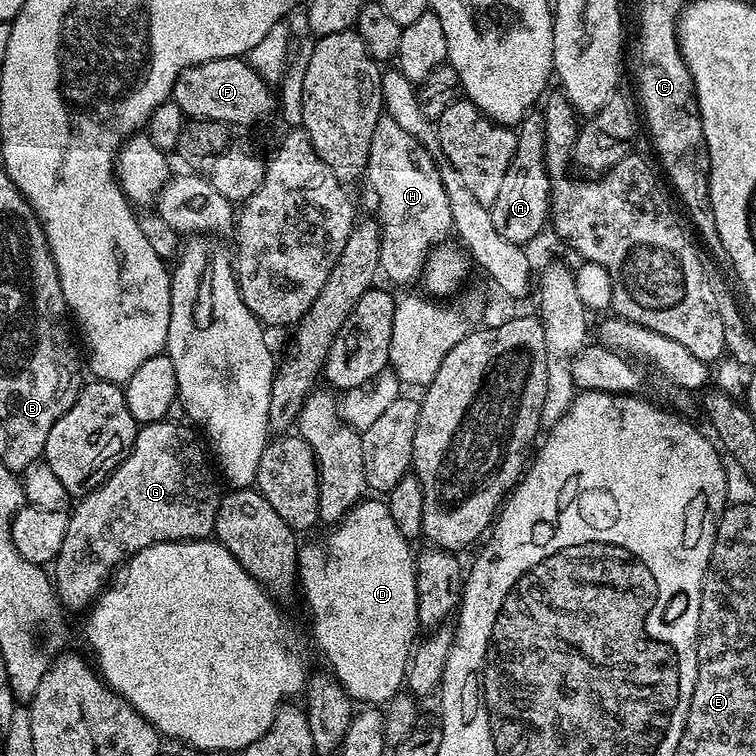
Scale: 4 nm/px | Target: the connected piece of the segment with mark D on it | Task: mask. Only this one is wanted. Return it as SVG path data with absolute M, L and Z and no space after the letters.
M365 498L356 507L348 511L348 515L339 524L329 527L328 532L321 540L316 540L313 544L308 544L299 549L298 552L298 588L304 591L304 600L308 603L308 612L312 615L312 636L316 639L316 644L320 647L322 655L328 659L331 675L335 676L344 689L348 691L353 701L364 706L384 706L389 700L395 698L396 693L405 687L408 674L410 657L414 652L414 645L417 643L418 635L421 631L420 619L418 618L418 594L416 593L416 561L414 559L413 545L394 526L394 518L390 518L390 510L387 503L380 498Z

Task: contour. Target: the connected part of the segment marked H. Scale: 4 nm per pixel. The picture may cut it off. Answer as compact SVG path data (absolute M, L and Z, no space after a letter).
M383 115L374 126L374 138L370 142L370 158L366 169L366 181L376 195L375 215L380 221L380 272L388 275L396 284L412 284L424 274L424 264L432 249L443 245L453 231L450 214L450 198L440 177L441 165L424 149L425 145L412 136L390 115Z

